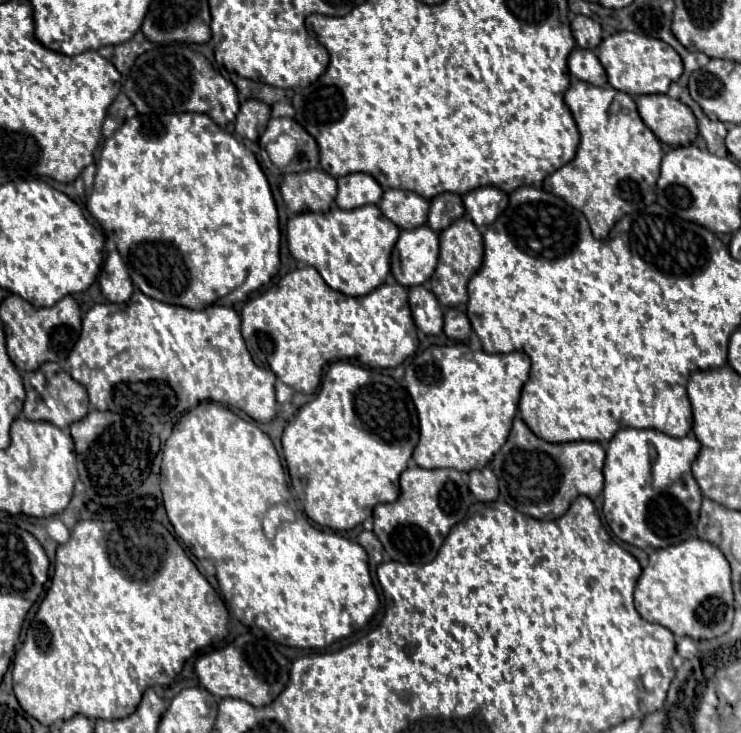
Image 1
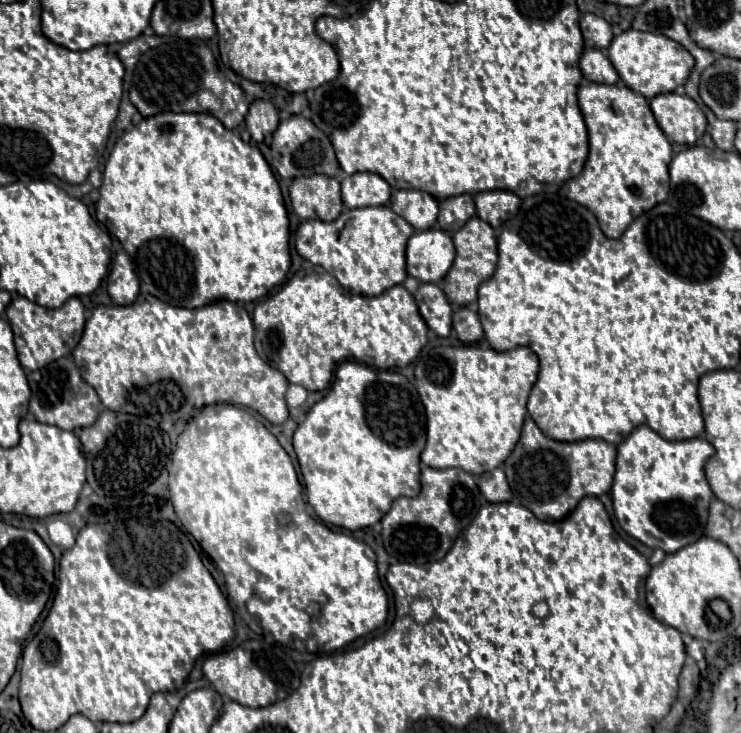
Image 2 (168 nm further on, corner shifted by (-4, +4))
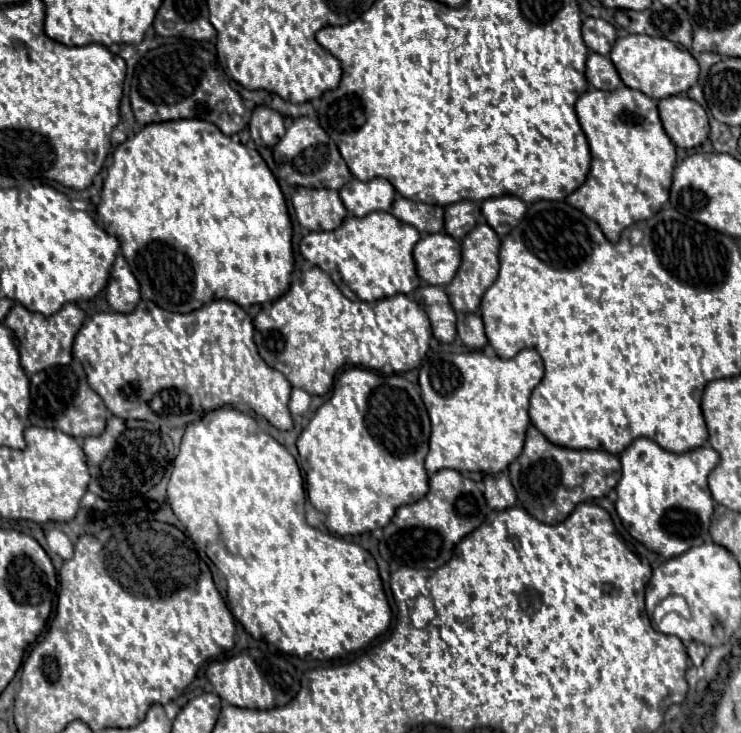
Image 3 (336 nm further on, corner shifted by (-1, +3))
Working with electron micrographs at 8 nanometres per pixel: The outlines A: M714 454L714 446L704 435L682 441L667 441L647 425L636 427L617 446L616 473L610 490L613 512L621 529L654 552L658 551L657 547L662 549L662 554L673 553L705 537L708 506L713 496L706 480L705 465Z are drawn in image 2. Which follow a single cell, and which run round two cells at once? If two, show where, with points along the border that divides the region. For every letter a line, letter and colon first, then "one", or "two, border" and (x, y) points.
A: one

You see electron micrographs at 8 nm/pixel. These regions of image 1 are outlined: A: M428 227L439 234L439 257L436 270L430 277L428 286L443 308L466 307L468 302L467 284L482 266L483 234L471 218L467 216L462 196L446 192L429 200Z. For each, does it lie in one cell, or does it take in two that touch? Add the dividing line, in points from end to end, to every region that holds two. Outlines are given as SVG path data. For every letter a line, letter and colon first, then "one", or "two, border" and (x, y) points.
A: two, border (466, 216), (460, 216), (438, 233)

